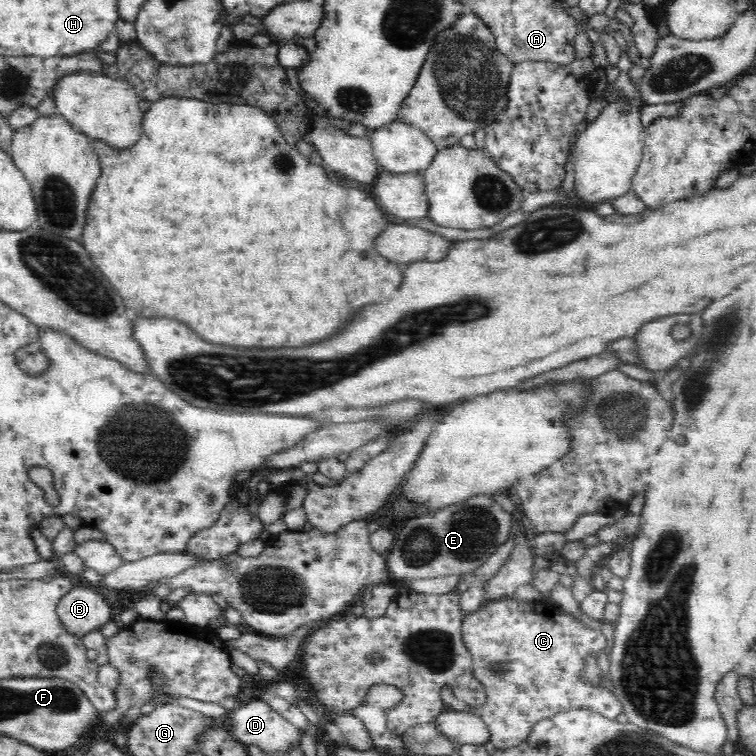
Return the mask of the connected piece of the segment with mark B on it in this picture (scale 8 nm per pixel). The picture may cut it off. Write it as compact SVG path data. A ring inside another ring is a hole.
M73 584L58 599L56 612L64 628L80 638L111 621L110 603L105 592L98 593L78 584Z

